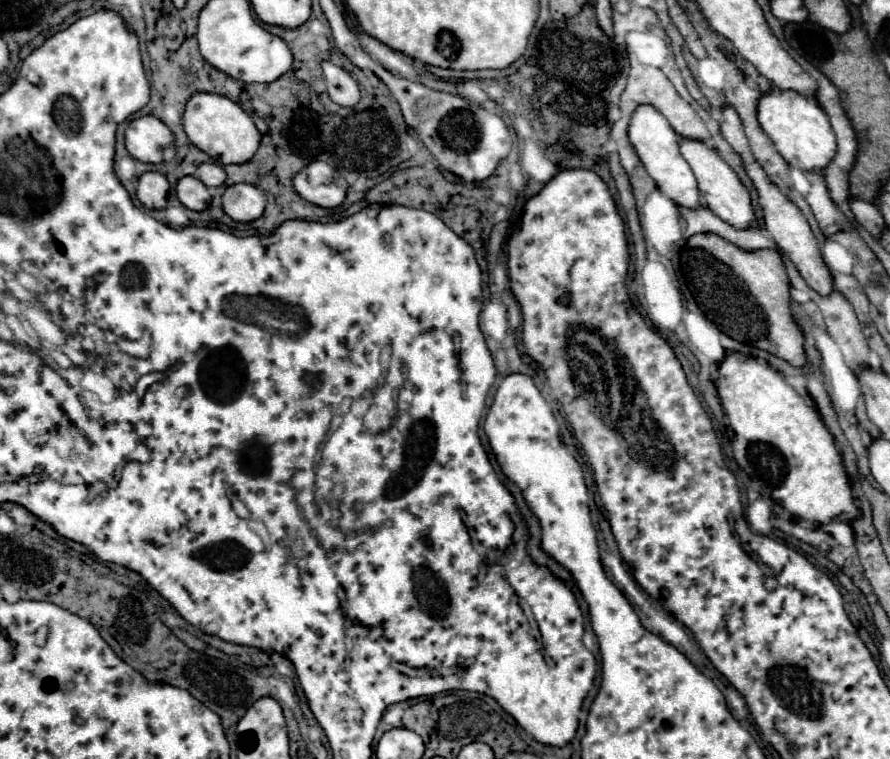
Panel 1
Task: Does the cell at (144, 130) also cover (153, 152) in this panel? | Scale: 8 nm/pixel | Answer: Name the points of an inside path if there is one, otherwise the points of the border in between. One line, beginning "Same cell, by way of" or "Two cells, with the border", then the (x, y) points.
Same cell, by way of (144, 142)

